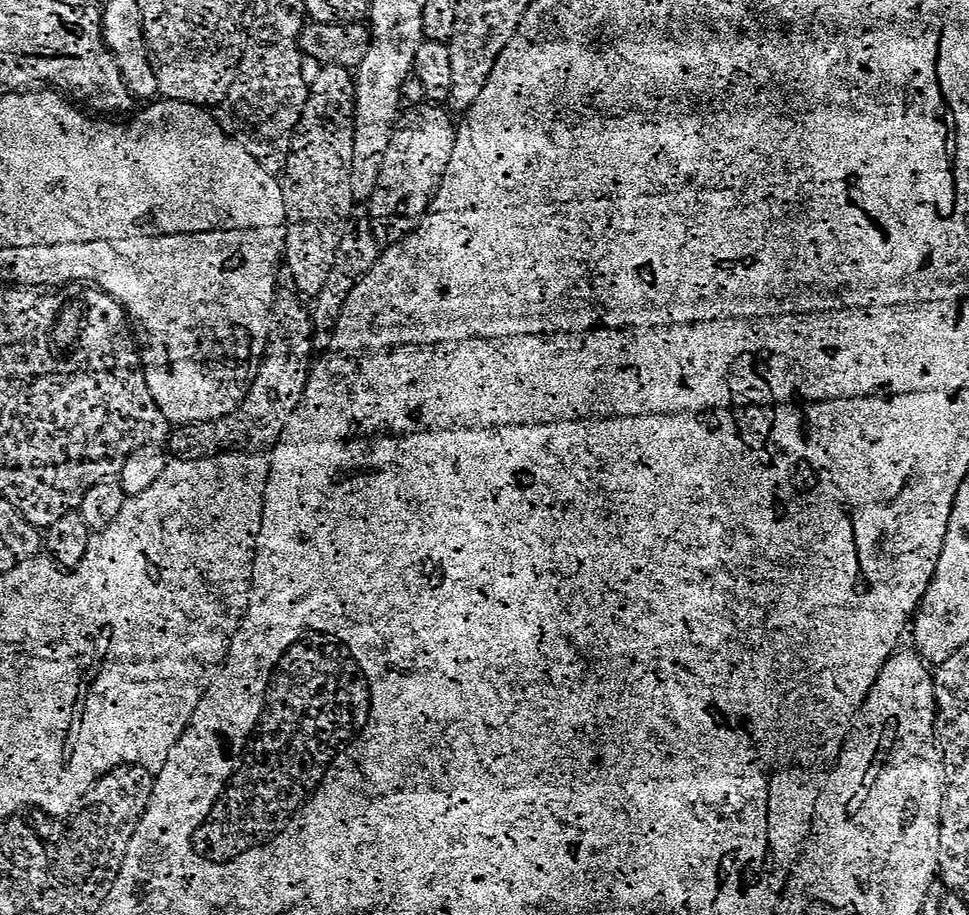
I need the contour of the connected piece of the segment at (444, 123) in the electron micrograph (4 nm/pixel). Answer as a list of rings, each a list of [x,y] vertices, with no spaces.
[[[423,103],[409,112],[407,109],[392,130],[392,141],[384,155],[384,165],[380,168],[380,177],[376,179],[376,190],[370,201],[373,233],[407,233],[427,212],[450,162],[450,154],[454,154],[457,125],[452,124],[453,117],[435,103]]]

